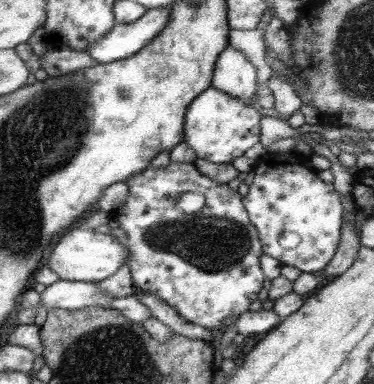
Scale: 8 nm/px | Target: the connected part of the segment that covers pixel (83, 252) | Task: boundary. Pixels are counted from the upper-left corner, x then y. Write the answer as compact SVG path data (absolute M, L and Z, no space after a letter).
M85 228L68 230L53 247L45 267L54 271L61 281L96 283L114 275L119 266L126 263L126 255L129 258L130 253L124 244L109 232L110 234L105 234Z

